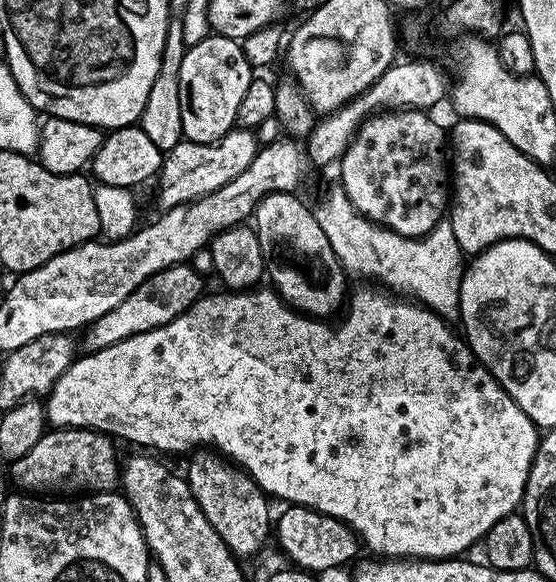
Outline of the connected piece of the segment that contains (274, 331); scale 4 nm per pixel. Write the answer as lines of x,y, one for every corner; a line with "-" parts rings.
258,286
252,290
220,290
214,296
206,294
167,326
123,338
123,342
115,342
115,346
107,346
98,352
78,355
44,401
48,423
57,430
92,428
118,441
138,444
141,447
138,449
156,450
158,453
189,454
202,446
212,446
238,468
244,468
246,474
274,501
285,500
286,505
298,504
344,522
357,533
360,543
373,551
370,553
374,557
417,557
423,560
460,557
468,553
465,551
472,544
480,545
499,518
514,515
522,507
527,478
537,453
539,429
531,418
527,418
527,414
523,414
523,410
519,410
501,383
477,361
464,335
456,327
453,329
446,317
384,287
361,287
365,288
348,297
337,332
324,319
307,316
292,308
269,286

